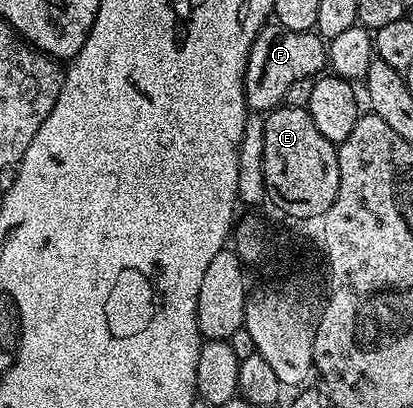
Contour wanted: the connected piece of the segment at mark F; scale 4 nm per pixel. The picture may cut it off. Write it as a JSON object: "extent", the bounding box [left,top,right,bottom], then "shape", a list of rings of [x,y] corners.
{"extent":[243,21,327,113],"shape":[[[274,21],[268,22],[257,33],[245,65],[243,92],[248,108],[255,113],[275,110],[284,102],[287,87],[301,78],[318,76],[327,66],[327,47],[315,31],[287,31]]]}

